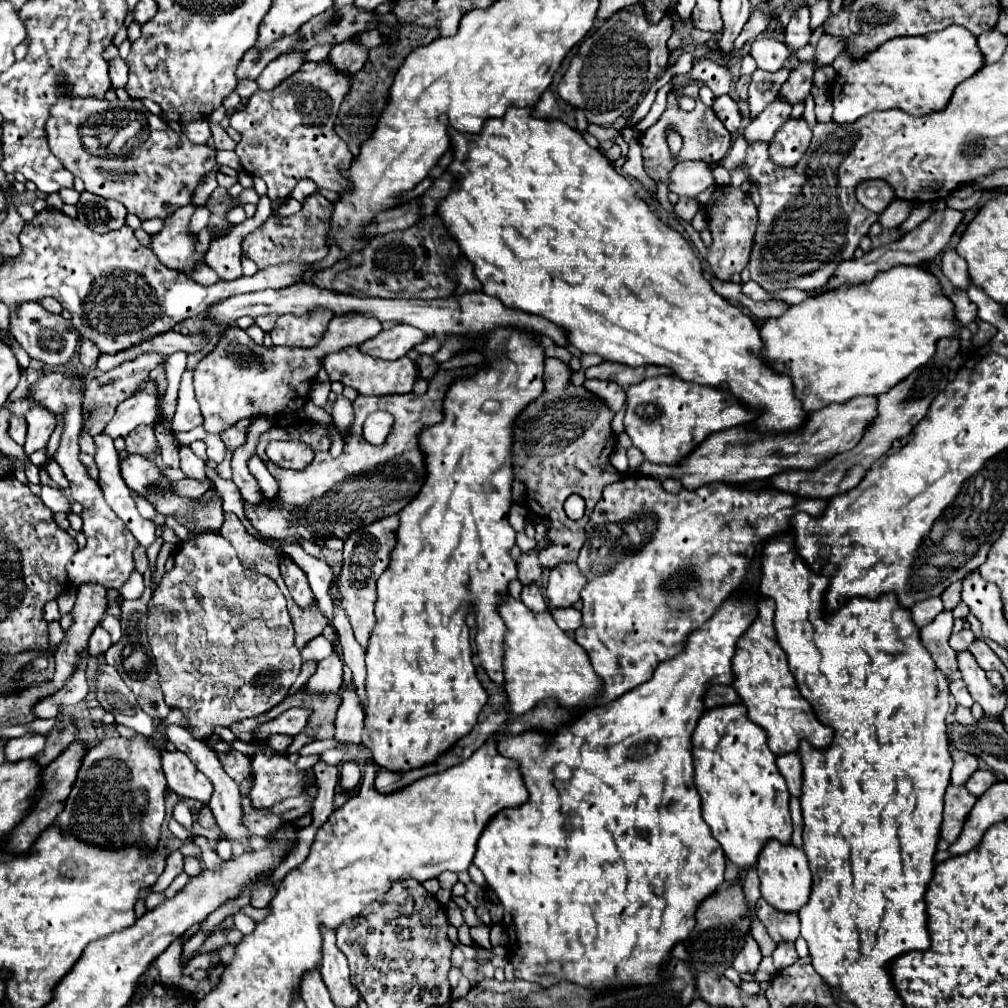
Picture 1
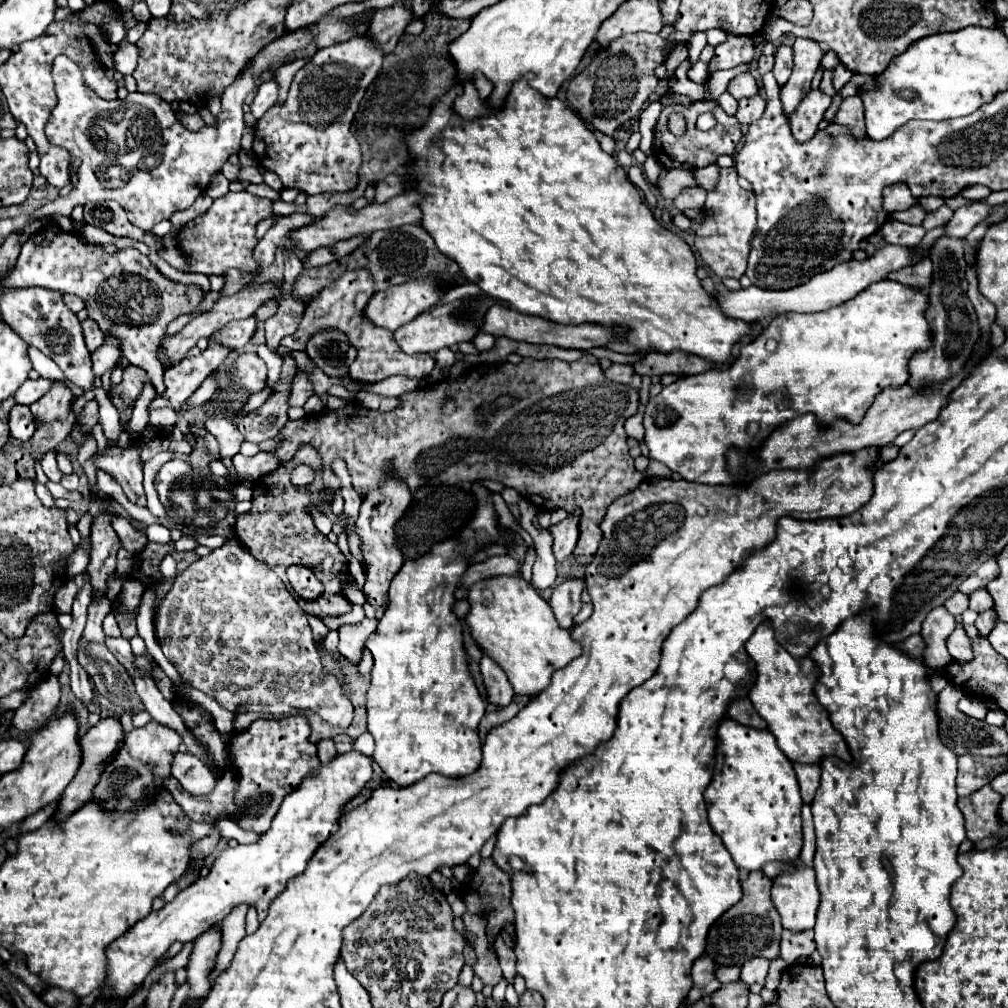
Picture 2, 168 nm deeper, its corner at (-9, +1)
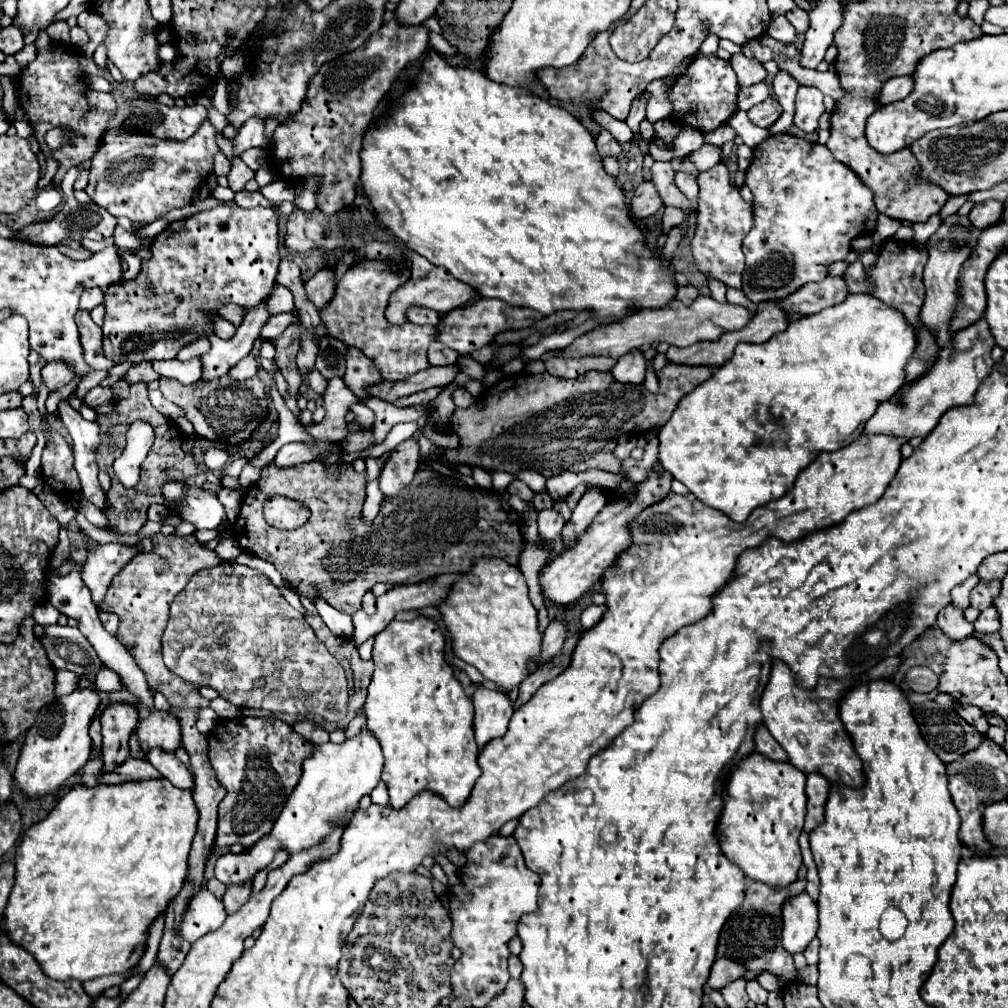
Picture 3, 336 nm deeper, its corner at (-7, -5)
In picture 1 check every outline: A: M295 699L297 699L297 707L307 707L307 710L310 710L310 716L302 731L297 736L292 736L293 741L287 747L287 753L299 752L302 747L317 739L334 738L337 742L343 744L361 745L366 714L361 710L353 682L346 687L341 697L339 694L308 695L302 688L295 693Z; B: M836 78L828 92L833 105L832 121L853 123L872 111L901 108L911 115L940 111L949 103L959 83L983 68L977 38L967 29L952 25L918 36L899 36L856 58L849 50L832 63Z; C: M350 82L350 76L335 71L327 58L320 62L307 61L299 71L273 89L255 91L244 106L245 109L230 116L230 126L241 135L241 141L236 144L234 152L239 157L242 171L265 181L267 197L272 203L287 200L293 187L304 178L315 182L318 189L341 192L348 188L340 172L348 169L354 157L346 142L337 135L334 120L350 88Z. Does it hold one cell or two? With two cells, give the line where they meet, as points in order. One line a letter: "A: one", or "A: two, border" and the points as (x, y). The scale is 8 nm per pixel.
A: two, border (341, 697), (333, 720), (334, 737)
B: one
C: one

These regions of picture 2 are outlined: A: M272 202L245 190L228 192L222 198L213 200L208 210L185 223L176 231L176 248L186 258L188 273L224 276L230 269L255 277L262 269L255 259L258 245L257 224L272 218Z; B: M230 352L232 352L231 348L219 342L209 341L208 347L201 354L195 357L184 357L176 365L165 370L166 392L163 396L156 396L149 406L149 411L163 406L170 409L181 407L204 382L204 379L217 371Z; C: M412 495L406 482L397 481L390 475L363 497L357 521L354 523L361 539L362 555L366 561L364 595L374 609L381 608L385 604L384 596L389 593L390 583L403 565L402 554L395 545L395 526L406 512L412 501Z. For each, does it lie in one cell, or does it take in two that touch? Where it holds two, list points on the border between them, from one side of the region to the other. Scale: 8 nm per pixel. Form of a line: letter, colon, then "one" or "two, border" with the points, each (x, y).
A: one
B: one
C: one

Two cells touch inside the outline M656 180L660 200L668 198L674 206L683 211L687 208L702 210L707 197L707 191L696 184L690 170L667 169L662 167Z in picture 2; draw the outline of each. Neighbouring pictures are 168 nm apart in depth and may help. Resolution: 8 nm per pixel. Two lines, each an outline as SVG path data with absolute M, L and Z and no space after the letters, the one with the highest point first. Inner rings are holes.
M662 167L660 176L656 180L655 188L658 190L660 200L668 198L666 202L673 202L682 189L689 186L696 186L696 181L690 170L667 169Z
M689 186L682 189L682 192L678 194L677 198L674 198L672 203L679 211L686 210L687 208L702 210L706 197L707 191L701 186Z

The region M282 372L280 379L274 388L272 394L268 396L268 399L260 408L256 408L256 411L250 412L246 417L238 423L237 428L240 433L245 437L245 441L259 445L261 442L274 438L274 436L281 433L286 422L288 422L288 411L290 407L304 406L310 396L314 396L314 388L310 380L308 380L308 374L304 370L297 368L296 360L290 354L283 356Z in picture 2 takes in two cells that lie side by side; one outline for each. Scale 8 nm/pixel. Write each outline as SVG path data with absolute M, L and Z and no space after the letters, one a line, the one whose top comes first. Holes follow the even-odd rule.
M290 354L284 355L283 359L280 379L272 389L272 394L260 408L247 414L237 425L247 442L259 445L269 438L274 438L281 433L289 420L289 396L299 369Z
M297 370L289 396L289 407L302 408L310 396L315 395L314 388L312 388L313 386L308 378L308 374L304 370Z

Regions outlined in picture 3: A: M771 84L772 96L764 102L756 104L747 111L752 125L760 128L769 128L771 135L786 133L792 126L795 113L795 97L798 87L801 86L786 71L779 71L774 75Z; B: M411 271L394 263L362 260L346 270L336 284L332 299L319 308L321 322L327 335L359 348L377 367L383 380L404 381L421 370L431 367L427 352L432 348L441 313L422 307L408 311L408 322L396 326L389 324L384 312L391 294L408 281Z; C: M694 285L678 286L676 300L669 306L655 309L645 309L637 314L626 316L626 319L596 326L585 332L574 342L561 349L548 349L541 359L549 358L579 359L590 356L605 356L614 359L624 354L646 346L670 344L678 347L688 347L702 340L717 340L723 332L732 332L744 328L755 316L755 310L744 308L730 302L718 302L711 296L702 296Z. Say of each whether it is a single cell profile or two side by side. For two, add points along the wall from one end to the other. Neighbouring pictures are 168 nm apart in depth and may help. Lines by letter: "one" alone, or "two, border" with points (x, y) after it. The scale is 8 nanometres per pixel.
A: two, border (772, 96), (779, 103), (781, 112), (775, 122), (768, 127)
B: two, border (408, 321), (416, 324), (431, 323), (434, 325)
C: two, border (700, 295), (690, 305), (676, 299)

